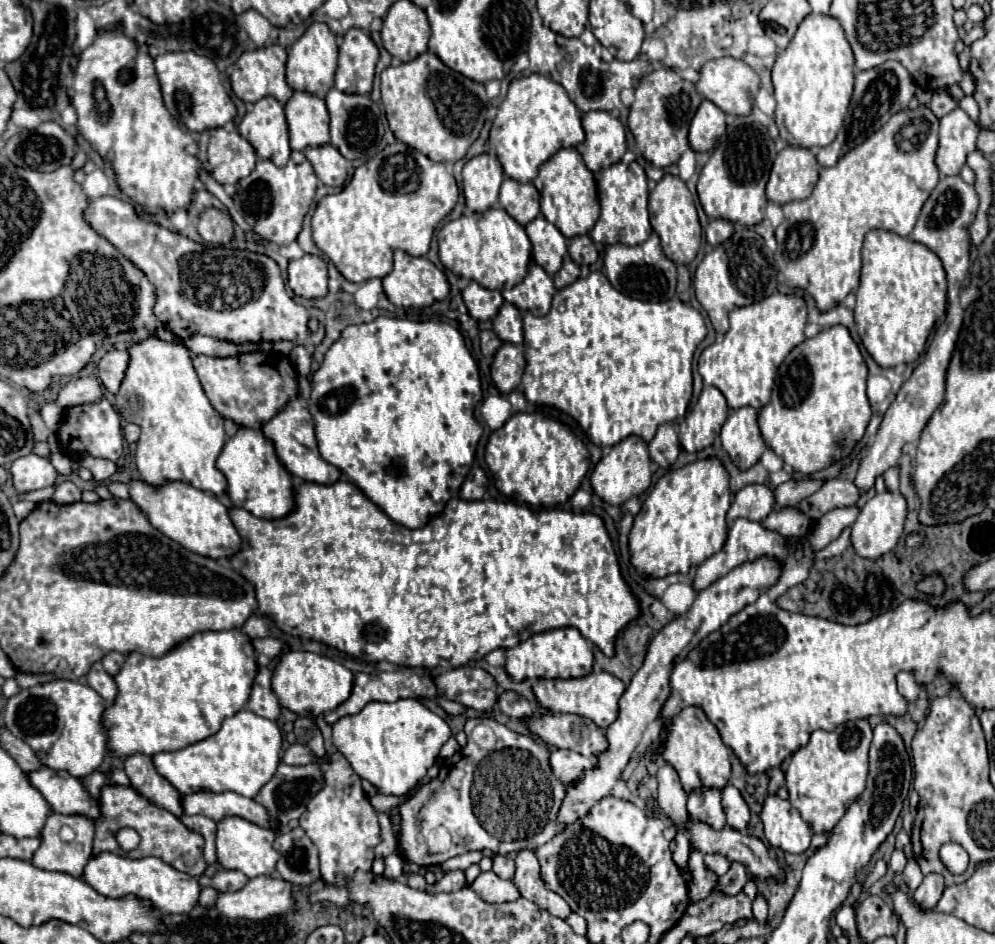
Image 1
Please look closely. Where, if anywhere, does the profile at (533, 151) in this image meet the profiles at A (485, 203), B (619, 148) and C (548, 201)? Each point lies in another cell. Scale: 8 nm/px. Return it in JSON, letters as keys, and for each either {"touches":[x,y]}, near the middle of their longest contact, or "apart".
{"A":{"touches":[498,160]},"B":{"touches":[583,130]},"C":{"touches":[552,155]}}

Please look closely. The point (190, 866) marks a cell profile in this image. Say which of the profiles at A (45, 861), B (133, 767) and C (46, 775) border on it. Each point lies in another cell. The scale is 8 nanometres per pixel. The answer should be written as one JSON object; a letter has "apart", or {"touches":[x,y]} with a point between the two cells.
{"A":{"touches":[93,839]},"B":{"touches":[154,803]},"C":{"touches":[101,809]}}

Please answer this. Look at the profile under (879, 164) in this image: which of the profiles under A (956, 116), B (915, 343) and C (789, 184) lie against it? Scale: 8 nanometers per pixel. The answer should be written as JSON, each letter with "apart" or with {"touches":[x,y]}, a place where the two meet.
{"A":{"touches":[937,148]},"B":{"touches":[862,248]},"C":{"touches":[811,191]}}

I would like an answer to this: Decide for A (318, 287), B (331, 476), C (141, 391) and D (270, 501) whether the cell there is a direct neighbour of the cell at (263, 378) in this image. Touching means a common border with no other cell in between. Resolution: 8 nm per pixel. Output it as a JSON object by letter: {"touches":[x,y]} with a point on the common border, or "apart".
{"A":"apart","B":{"touches":[280,410]},"C":{"touches":[204,390]},"D":{"touches":[250,428]}}

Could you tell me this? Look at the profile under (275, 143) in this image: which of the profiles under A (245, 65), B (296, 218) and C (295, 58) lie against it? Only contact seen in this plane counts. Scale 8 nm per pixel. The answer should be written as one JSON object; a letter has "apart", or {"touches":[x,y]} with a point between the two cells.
{"A":{"touches":[268,95]},"B":{"touches":[274,162]},"C":"apart"}

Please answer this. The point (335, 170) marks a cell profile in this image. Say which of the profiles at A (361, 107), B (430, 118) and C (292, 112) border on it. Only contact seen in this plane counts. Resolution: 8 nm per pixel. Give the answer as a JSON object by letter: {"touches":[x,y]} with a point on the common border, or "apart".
{"A":{"touches":[340,152]},"B":"apart","C":{"touches":[314,145]}}

